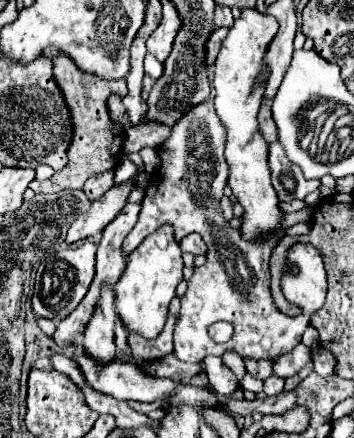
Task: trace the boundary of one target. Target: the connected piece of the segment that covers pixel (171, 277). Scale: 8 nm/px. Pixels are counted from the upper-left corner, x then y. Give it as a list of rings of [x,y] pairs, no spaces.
[[[162,225],[158,231],[148,235],[130,255],[128,255],[128,267],[122,273],[120,281],[116,283],[116,311],[122,317],[124,325],[132,331],[144,335],[146,339],[156,337],[168,315],[168,305],[176,295],[178,283],[182,277],[184,261],[182,261],[182,249],[180,241],[174,237],[172,225]]]

